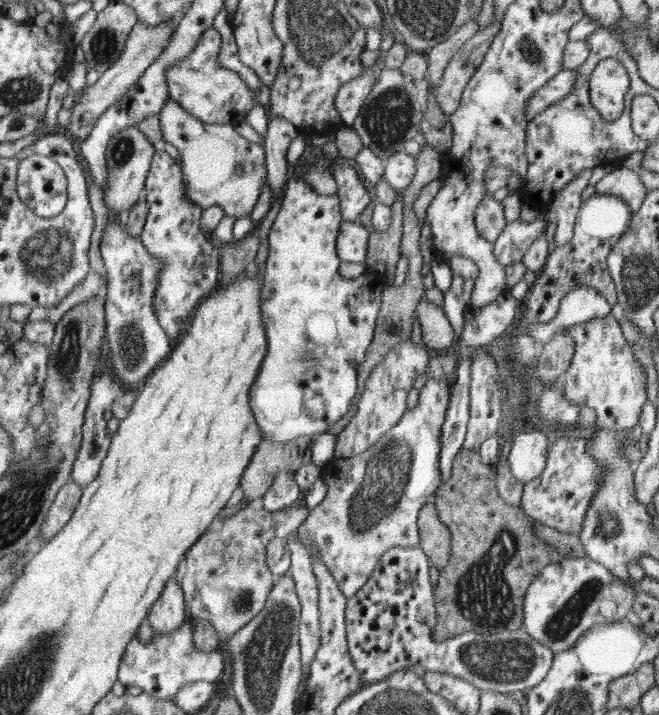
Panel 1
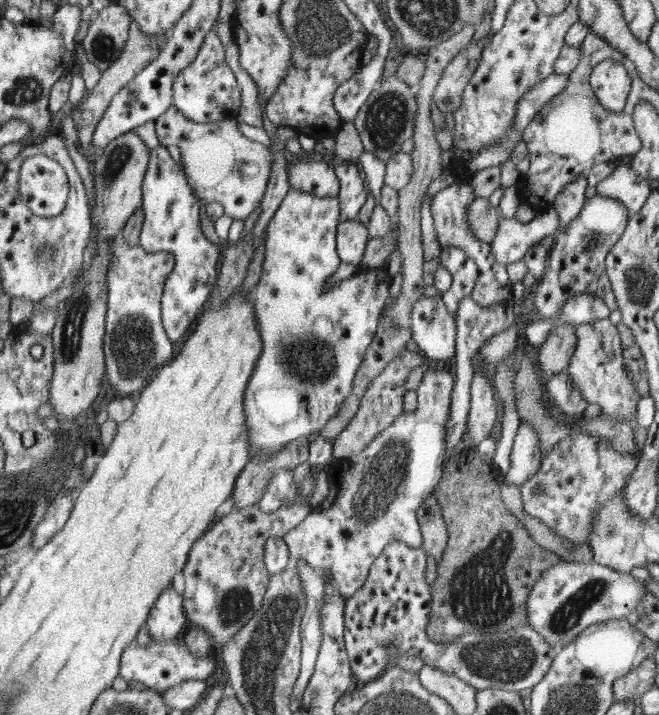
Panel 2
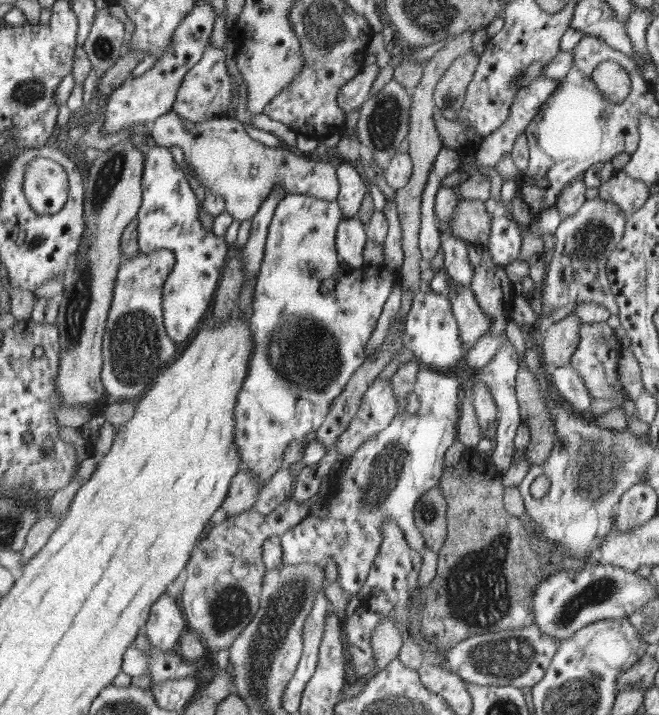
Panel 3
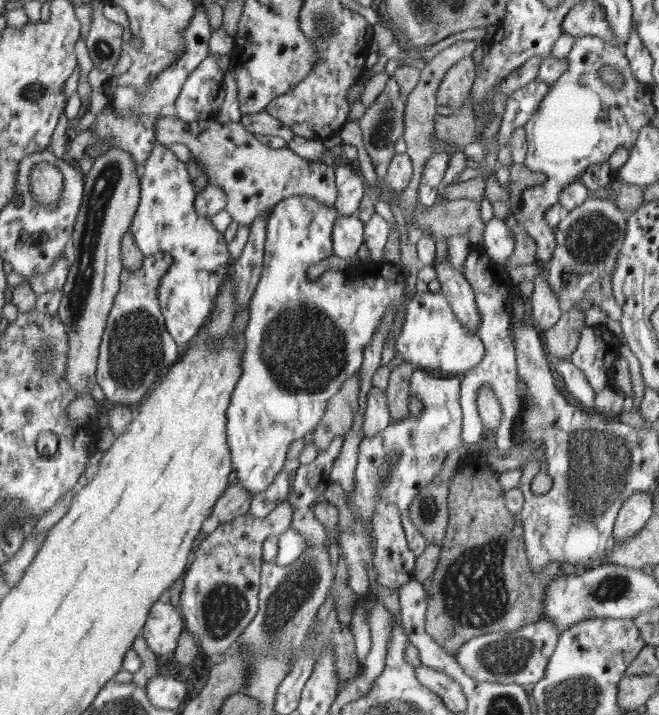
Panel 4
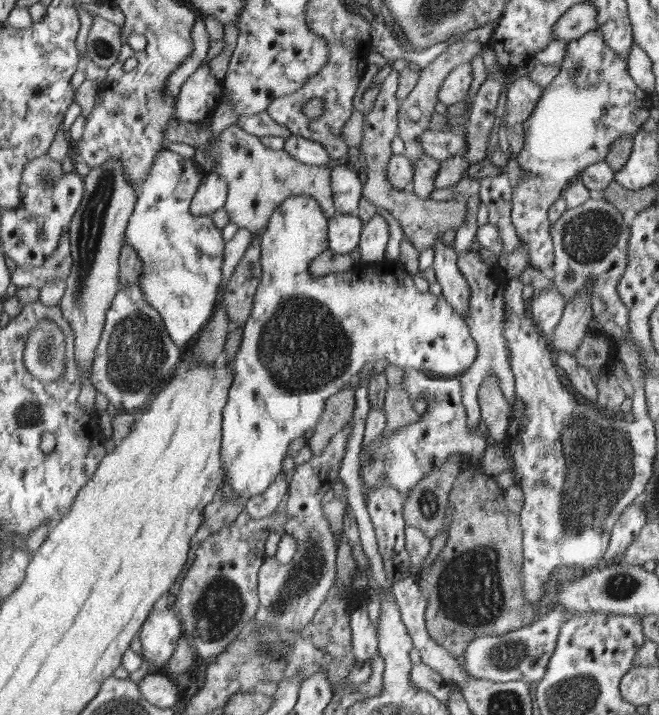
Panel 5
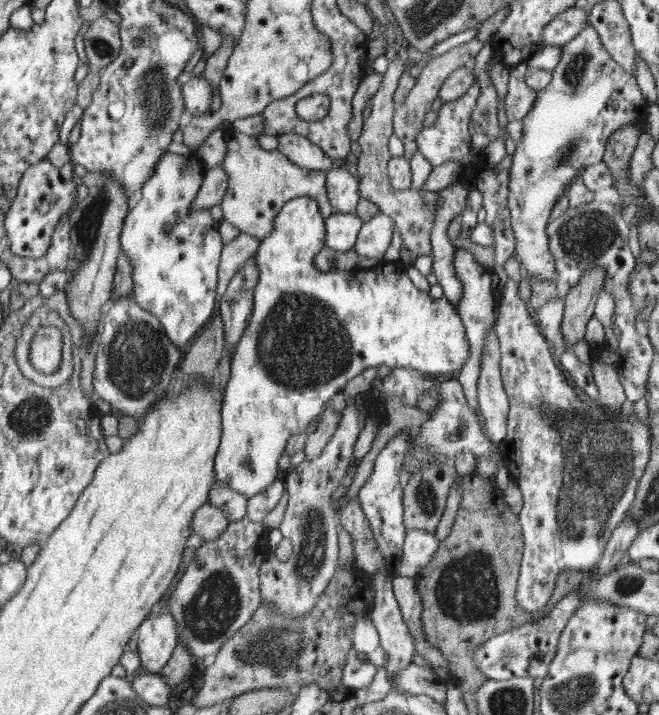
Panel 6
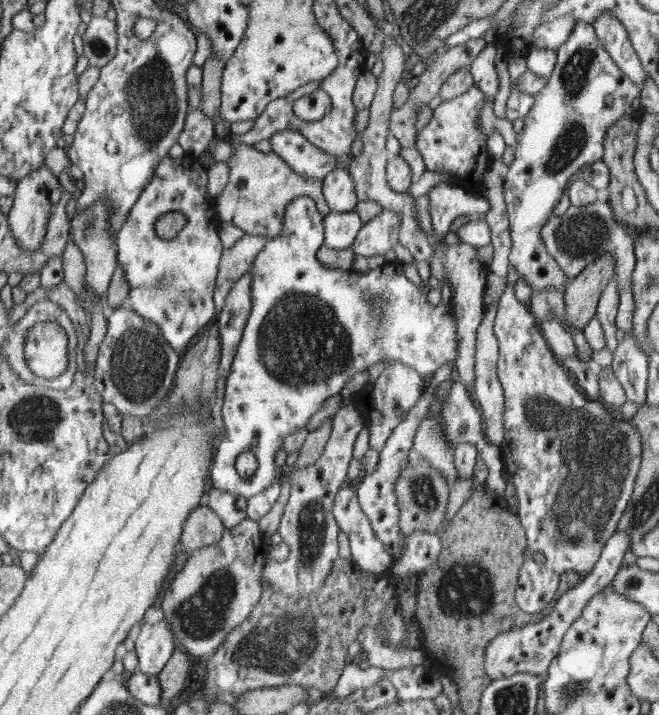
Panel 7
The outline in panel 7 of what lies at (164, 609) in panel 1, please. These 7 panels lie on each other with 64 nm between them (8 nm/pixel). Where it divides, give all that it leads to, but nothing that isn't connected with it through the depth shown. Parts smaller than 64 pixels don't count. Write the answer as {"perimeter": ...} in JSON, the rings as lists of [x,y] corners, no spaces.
{"perimeter":[[[164,618],[155,624],[141,625],[135,641],[135,653],[139,657],[137,672],[158,676],[174,654],[174,637],[171,624]]]}

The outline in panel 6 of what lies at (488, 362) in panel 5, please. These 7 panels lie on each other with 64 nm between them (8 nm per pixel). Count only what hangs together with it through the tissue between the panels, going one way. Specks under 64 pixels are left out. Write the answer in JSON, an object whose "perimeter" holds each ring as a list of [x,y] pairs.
{"perimeter":[[[458,250],[458,252],[456,252],[456,254],[454,254],[454,270],[456,270],[456,276],[458,276],[458,278],[460,278],[460,282],[462,282],[462,298],[459,300],[459,304],[456,305],[456,309],[458,309],[459,311],[459,315],[462,317],[463,319],[463,324],[466,326],[466,338],[468,340],[468,344],[471,345],[471,348],[468,349],[468,352],[471,353],[471,358],[468,359],[467,363],[459,370],[459,372],[455,375],[455,377],[462,382],[464,391],[466,392],[466,397],[467,397],[467,401],[468,404],[471,405],[471,408],[474,409],[474,411],[478,410],[478,401],[477,401],[477,382],[478,382],[478,377],[480,376],[480,369],[481,369],[481,362],[482,362],[482,351],[484,351],[484,343],[486,343],[486,335],[488,335],[488,331],[491,330],[491,328],[493,328],[494,326],[494,331],[495,331],[495,324],[494,322],[497,321],[497,316],[496,316],[496,310],[492,310],[492,308],[494,308],[494,306],[496,306],[496,304],[494,304],[494,292],[492,292],[492,278],[490,278],[490,276],[484,276],[484,272],[487,272],[489,269],[484,267],[483,265],[480,265],[477,261],[474,255],[472,255],[470,252],[464,252],[461,250]]]}

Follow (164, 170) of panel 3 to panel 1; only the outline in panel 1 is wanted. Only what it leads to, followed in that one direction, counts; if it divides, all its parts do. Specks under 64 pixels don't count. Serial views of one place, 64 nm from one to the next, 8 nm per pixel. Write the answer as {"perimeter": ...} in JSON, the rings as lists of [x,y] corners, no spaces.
{"perimeter":[[[155,151],[144,190],[148,215],[140,240],[152,257],[164,265],[155,290],[155,313],[165,333],[171,338],[178,338],[180,332],[191,324],[190,318],[194,318],[194,312],[218,282],[220,247],[214,248],[206,236],[200,234],[200,208],[194,203],[184,204],[180,166],[166,151]]]}

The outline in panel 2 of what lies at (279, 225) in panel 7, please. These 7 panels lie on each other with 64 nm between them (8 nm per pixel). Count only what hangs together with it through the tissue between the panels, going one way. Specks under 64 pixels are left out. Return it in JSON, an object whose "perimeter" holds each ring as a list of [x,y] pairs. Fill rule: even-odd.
{"perimeter":[[[172,105],[155,123],[162,146],[172,144],[180,149],[181,163],[186,168],[191,188],[206,205],[218,202],[224,208],[224,214],[243,221],[261,207],[274,170],[274,152],[262,142],[246,138],[239,131],[236,119],[197,123]],[[287,157],[289,186],[312,193],[312,196],[336,197],[340,192],[339,177],[336,176],[331,159],[327,162],[300,161]]]}

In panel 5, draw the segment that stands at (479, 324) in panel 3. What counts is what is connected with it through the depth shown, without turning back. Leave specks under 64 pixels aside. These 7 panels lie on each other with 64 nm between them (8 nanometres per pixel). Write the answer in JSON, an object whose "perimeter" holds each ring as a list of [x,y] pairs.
{"perimeter":[[[442,236],[438,237],[432,246],[434,250],[432,272],[436,282],[442,287],[441,294],[453,305],[459,315],[464,317],[469,310],[470,286],[458,269],[458,253],[453,247],[444,246],[441,238]]]}

